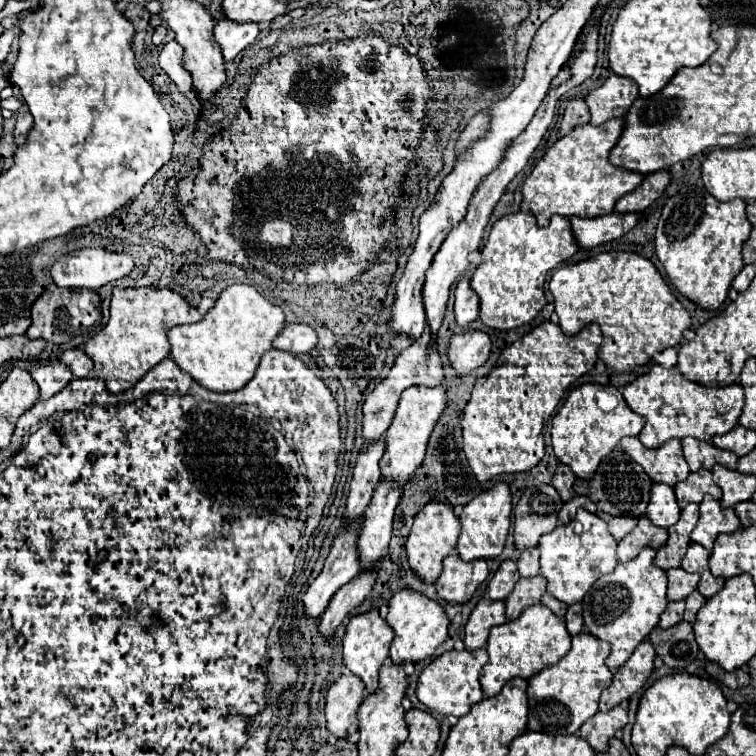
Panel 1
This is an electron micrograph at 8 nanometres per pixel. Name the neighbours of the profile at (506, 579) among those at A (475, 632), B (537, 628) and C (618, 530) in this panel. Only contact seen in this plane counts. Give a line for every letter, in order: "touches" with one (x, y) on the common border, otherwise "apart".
A: touches (494, 599)
B: apart
C: apart

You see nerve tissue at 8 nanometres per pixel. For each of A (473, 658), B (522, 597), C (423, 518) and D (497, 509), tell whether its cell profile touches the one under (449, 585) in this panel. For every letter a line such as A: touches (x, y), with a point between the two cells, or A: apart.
A: apart
B: apart
C: touches (442, 565)
D: touches (468, 560)

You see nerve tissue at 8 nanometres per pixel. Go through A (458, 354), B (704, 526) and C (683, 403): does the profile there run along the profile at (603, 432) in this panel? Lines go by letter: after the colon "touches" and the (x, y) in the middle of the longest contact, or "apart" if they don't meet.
A: apart
B: apart
C: touches (633, 411)

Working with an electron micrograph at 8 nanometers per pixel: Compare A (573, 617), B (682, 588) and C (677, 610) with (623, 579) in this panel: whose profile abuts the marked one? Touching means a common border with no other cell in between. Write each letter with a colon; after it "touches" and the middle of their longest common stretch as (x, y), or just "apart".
A: touches (582, 616)
B: touches (666, 586)
C: touches (661, 613)

